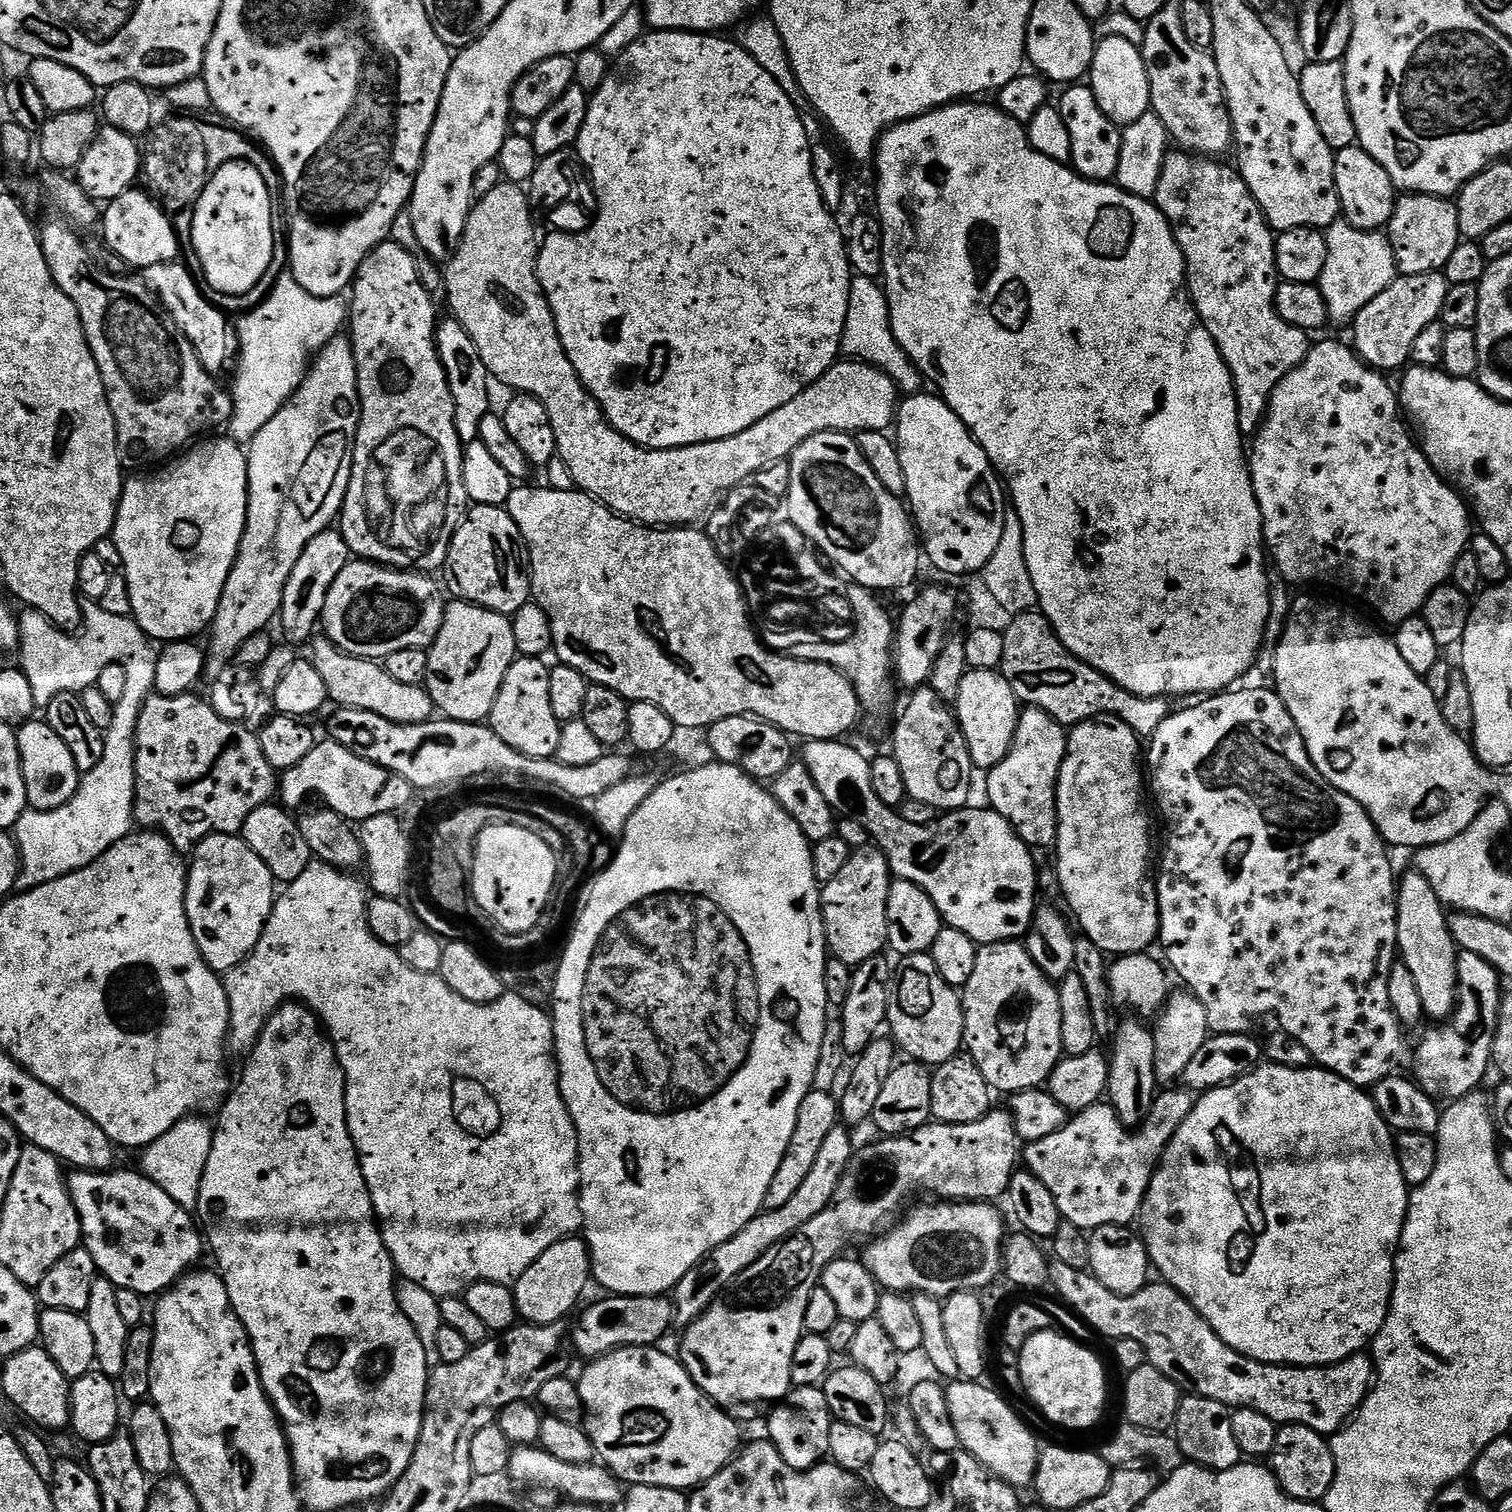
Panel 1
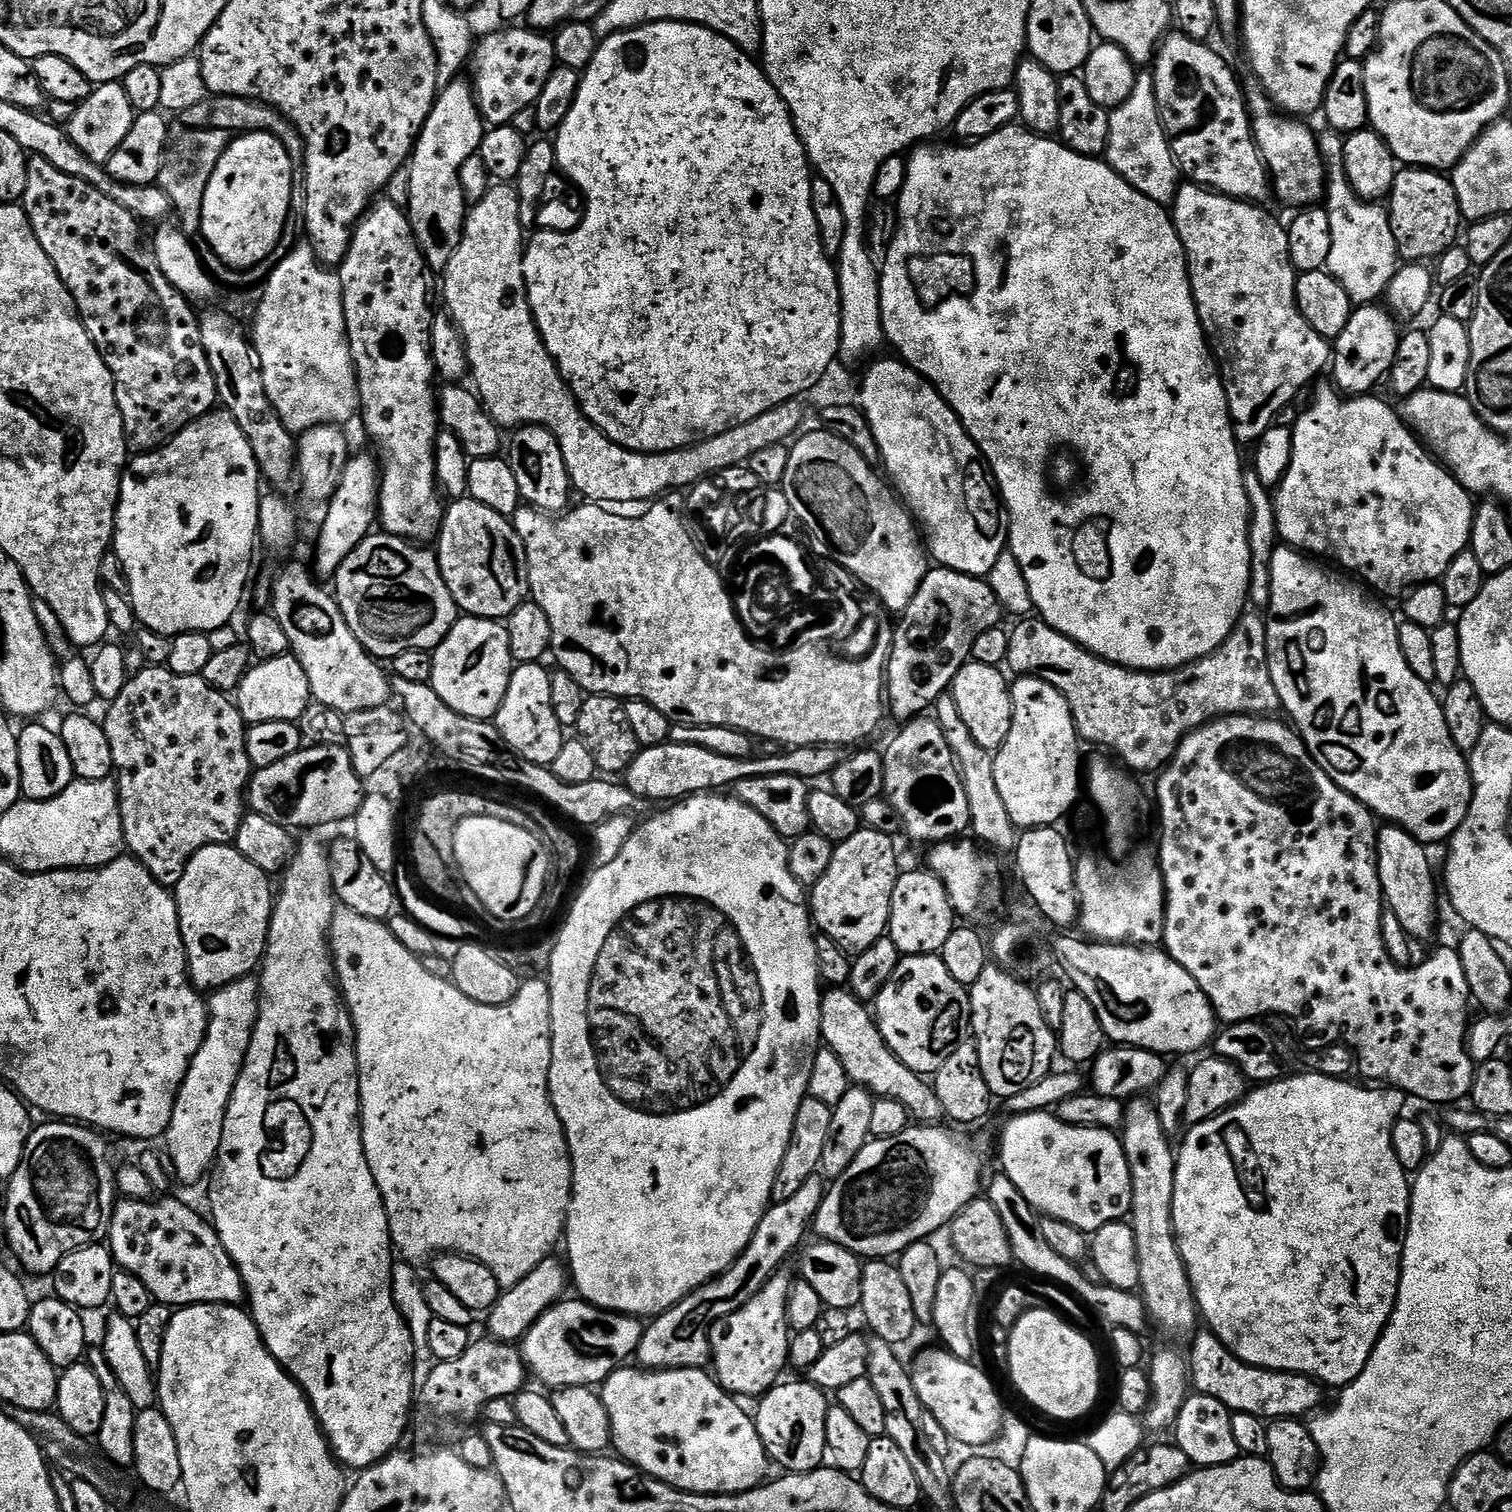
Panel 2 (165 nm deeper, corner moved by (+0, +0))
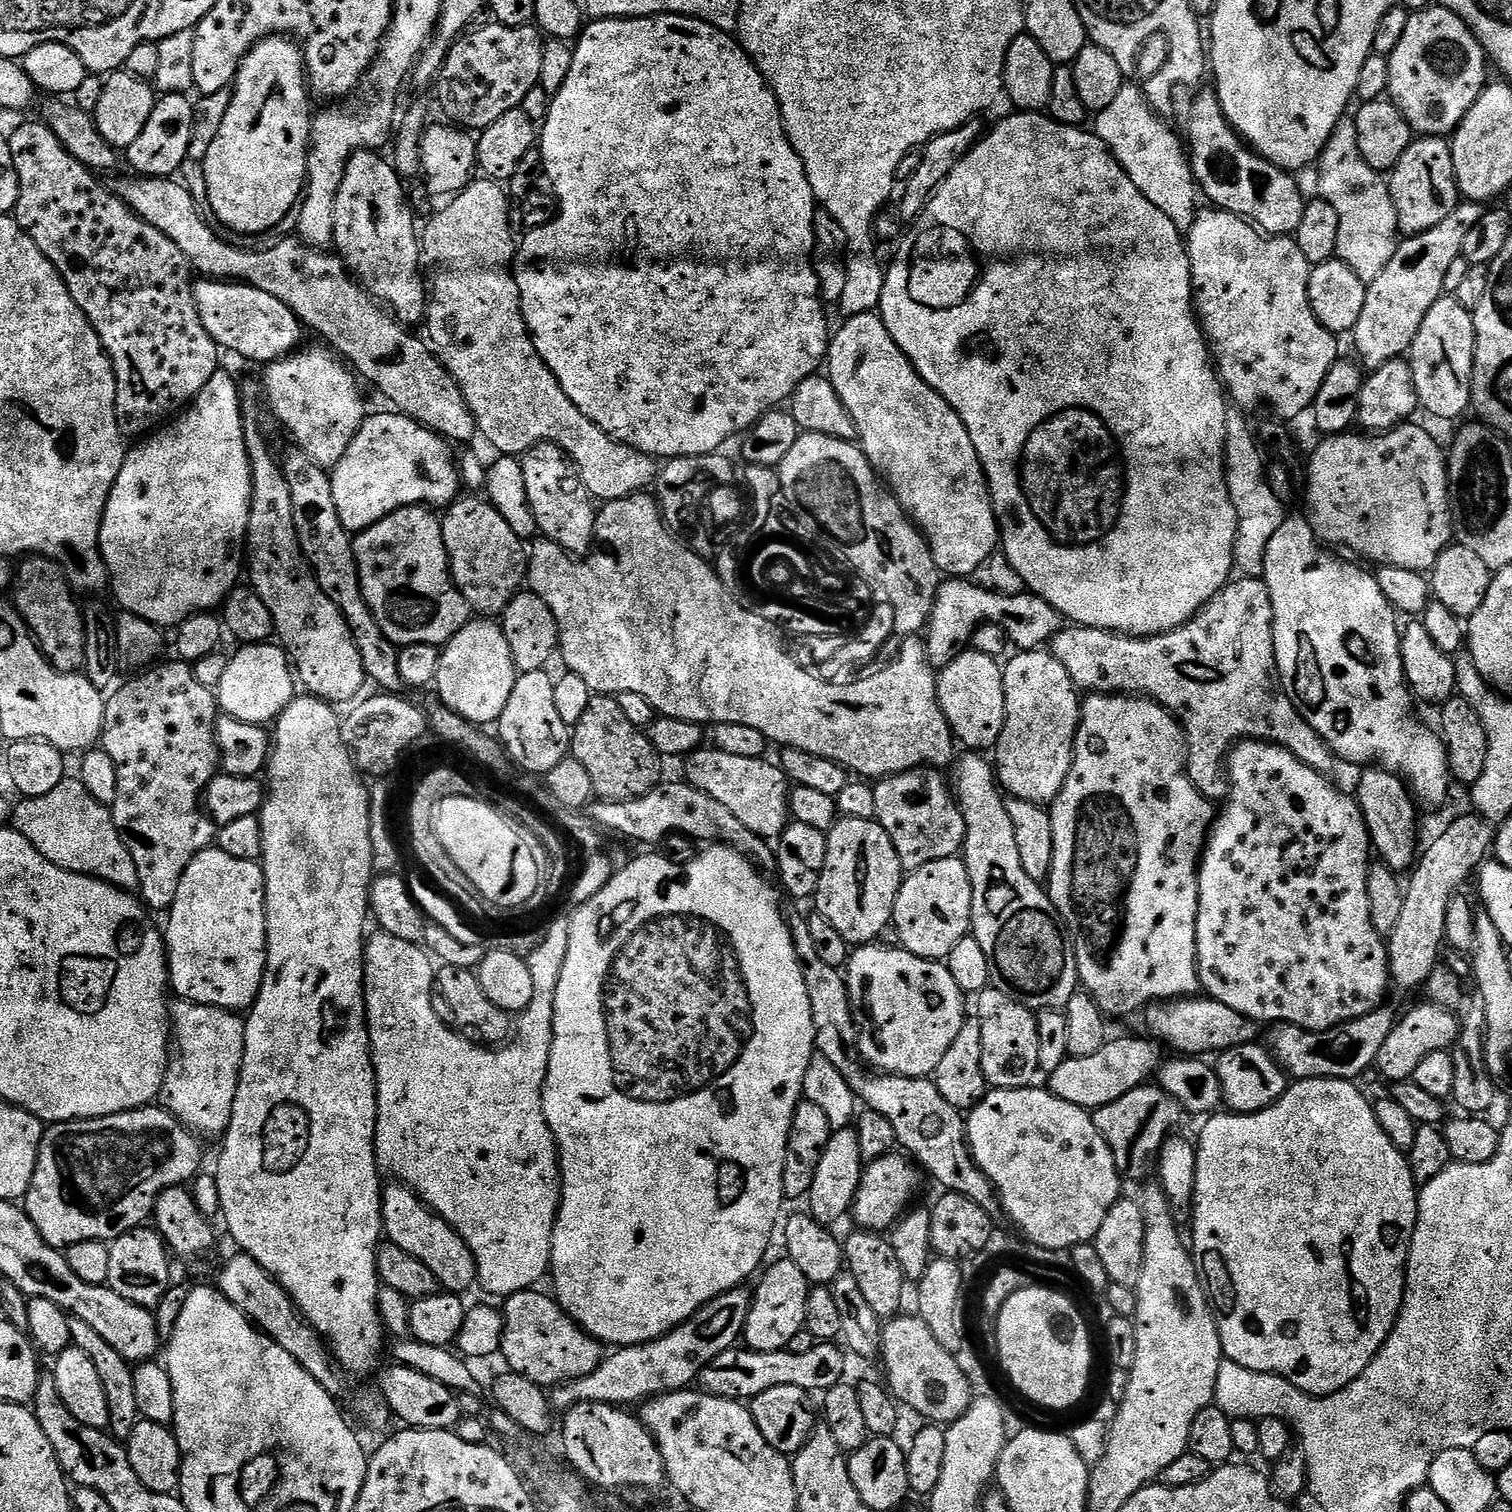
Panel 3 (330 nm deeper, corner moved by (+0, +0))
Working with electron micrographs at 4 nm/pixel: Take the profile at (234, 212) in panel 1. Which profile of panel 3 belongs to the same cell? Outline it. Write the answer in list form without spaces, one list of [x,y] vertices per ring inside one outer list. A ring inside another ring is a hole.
[[[284,34],[260,40],[240,64],[231,91],[229,109],[203,162],[206,190],[215,219],[220,219],[232,232],[260,236],[278,227],[288,215],[293,215],[294,209],[301,203],[308,178],[308,150],[312,134],[312,116],[308,112],[310,81],[299,43]]]

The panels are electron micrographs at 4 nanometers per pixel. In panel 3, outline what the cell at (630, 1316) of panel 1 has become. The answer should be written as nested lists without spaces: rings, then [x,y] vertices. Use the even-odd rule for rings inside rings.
[[[540,1291],[515,1292],[503,1301],[504,1333],[500,1338],[500,1352],[511,1371],[551,1390],[571,1380],[586,1378],[586,1374],[598,1367],[606,1352],[600,1341],[576,1325],[549,1293],[547,1296]]]

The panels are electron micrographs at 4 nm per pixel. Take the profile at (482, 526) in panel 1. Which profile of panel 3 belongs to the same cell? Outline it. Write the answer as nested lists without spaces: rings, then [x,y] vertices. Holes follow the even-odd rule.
[[[460,498],[449,504],[442,516],[442,538],[452,583],[466,598],[469,609],[484,618],[503,614],[526,580],[525,541],[510,530],[506,518],[484,498]]]

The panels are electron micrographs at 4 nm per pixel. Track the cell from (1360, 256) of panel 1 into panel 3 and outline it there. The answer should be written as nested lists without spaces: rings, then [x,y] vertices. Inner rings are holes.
[[[1345,114],[1340,117],[1332,137],[1320,151],[1316,170],[1319,199],[1334,206],[1334,214],[1338,214],[1336,256],[1343,264],[1350,266],[1350,270],[1354,270],[1360,280],[1371,282],[1378,278],[1378,274],[1382,274],[1382,270],[1386,270],[1386,262],[1394,258],[1398,229],[1396,211],[1385,177],[1374,171],[1360,156],[1355,115]]]

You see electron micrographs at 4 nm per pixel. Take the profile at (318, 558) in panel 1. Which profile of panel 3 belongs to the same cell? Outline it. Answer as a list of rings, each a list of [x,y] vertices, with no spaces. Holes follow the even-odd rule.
[[[387,411],[376,412],[373,416],[372,413],[365,415],[363,426],[358,434],[354,434],[350,446],[346,446],[346,454],[342,454],[342,458],[330,472],[334,506],[337,507],[343,528],[350,534],[363,532],[398,509],[424,505],[432,508],[447,507],[459,497],[458,492],[462,490],[460,469],[454,456],[452,460],[448,453],[449,445],[444,437],[429,432],[423,426],[414,427],[414,421],[409,416]]]

